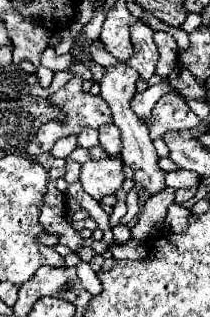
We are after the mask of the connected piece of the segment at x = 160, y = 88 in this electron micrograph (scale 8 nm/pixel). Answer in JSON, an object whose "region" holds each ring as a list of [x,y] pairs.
{"region":[[[168,80],[162,81],[160,84],[147,87],[145,91],[137,91],[131,99],[131,109],[137,113],[137,117],[141,117],[143,121],[147,121],[147,115],[151,113],[153,105],[166,93],[171,91]]]}

